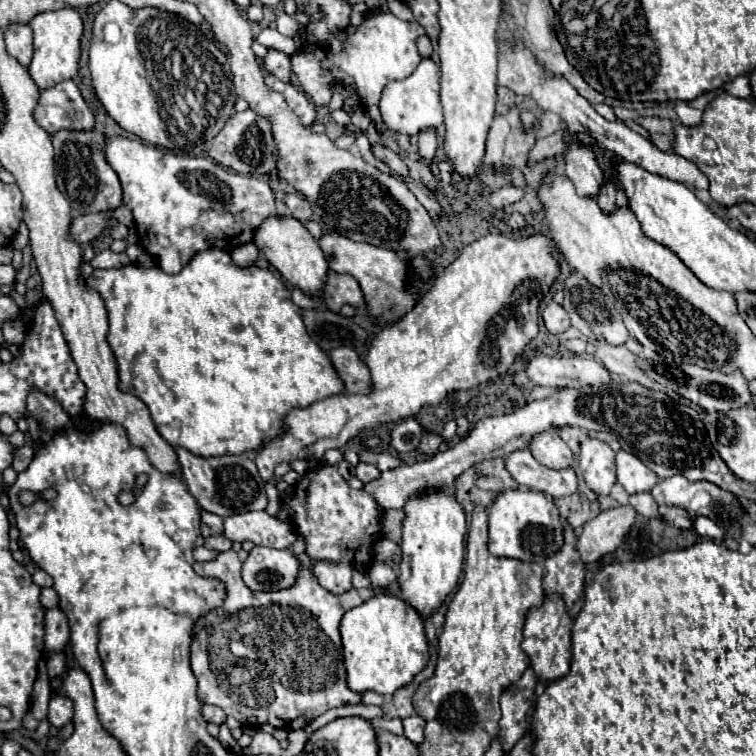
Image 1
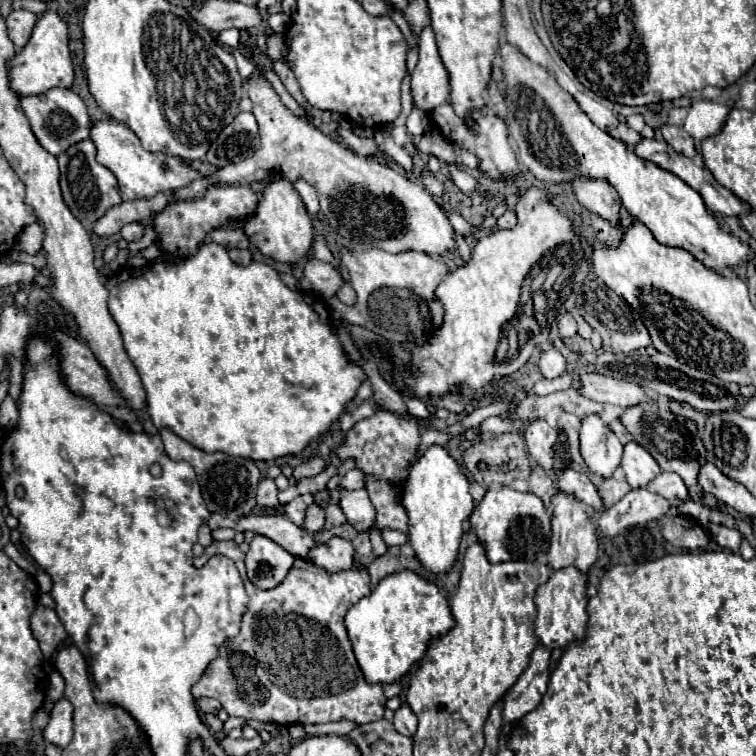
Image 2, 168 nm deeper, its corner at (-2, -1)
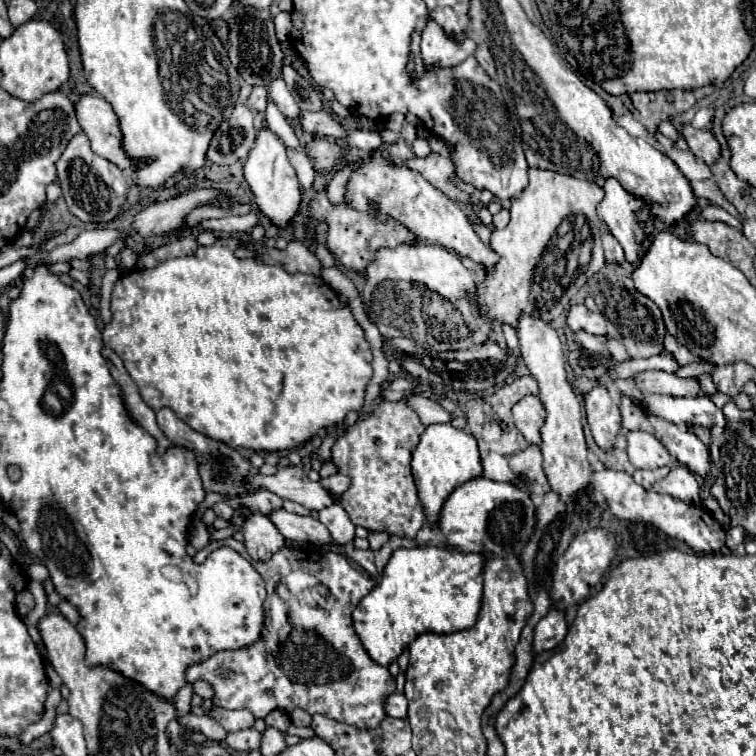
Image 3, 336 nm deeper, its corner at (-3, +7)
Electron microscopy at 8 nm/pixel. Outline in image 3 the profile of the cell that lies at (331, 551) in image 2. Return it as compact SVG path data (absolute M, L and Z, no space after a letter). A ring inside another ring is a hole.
M333 503L333 505L325 507L325 509L321 509L319 511L319 521L331 531L333 541L337 545L345 545L345 543L353 541L355 525L351 523L347 511L339 503Z

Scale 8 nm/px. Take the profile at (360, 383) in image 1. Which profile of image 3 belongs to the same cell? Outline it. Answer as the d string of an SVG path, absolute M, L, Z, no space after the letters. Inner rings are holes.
M413 397L407 399L409 405L417 411L419 419L423 425L433 425L433 423L449 423L457 417L457 413L449 413L445 411L437 401L433 399L421 399L421 397Z

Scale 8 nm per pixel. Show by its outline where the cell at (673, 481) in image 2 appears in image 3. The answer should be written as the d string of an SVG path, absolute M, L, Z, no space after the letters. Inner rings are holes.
M657 467L657 469L651 469L651 471L635 471L633 473L633 479L643 485L645 489L649 489L653 483L665 479L665 475L669 473L669 467Z

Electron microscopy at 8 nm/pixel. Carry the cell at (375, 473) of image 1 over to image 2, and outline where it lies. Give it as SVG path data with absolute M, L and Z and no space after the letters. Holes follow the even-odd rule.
M350 469L350 471L344 475L344 479L342 479L342 487L344 487L344 489L362 489L362 487L364 487L364 479L366 479L364 471L360 471L360 469Z

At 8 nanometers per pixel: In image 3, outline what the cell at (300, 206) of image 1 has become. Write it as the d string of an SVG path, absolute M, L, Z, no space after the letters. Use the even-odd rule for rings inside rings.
M299 149L289 151L289 163L293 165L293 169L295 169L295 173L297 173L297 177L299 177L301 185L303 185L303 187L307 187L307 189L311 189L311 187L313 187L315 171L313 171L313 167L311 167L311 163L309 163L307 155L305 155L303 151L299 151Z

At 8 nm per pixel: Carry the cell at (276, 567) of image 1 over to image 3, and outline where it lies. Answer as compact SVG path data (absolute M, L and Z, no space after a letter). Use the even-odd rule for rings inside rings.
M259 511L245 519L241 531L245 535L245 547L255 561L267 561L285 545L285 539L273 521Z

